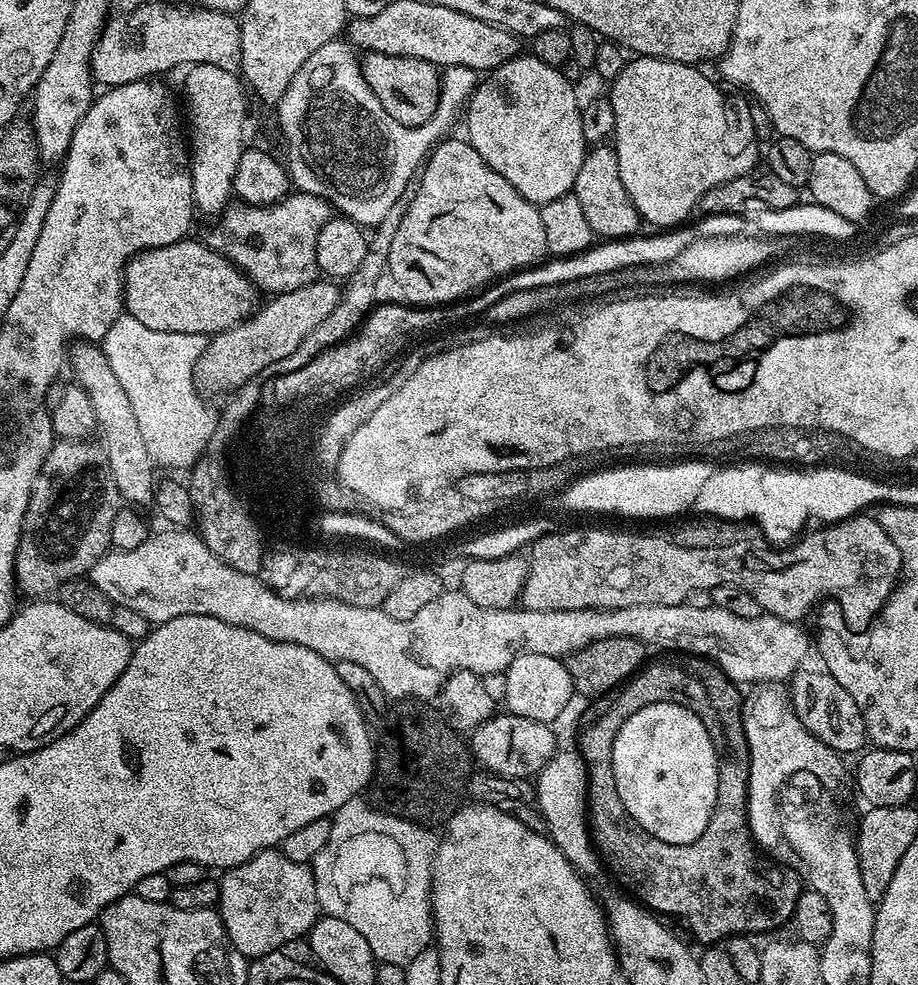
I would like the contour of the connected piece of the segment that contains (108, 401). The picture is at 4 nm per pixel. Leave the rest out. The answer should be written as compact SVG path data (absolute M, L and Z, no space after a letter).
M82 340L75 343L70 350L70 366L74 372L75 383L87 392L94 414L99 434L102 434L102 450L107 454L108 469L112 481L119 490L121 499L130 506L142 506L153 503L156 477L152 472L154 462L146 450L139 429L138 418L134 415L134 408L130 405L123 384L118 382L117 374L105 355L103 349L95 343Z

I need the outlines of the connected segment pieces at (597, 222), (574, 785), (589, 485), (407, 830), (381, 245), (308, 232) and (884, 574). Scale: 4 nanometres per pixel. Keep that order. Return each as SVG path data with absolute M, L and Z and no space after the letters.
M596 146L585 151L582 170L578 170L578 178L574 182L572 192L582 205L586 219L589 220L592 231L597 237L627 238L641 231L642 221L638 210L630 194L626 194L626 186L622 186L622 174L618 174L615 147Z
M557 751L535 777L534 783L536 804L540 807L547 835L562 849L577 872L589 874L594 871L596 864L598 868L598 853L588 830L588 775L579 751Z
M707 460L662 466L608 468L605 472L595 472L574 481L566 491L560 493L558 500L572 512L617 512L620 516L664 518L668 514L687 513L713 471L713 465Z
M364 798L347 800L331 817L332 829L330 830L330 839L327 840L326 846L322 846L322 850L318 850L318 854L310 865L314 874L314 882L316 883L318 902L320 903L320 910L323 915L342 918L342 922L350 922L350 926L354 926L354 930L358 930L358 934L362 934L362 938L366 938L366 943L370 945L370 950L374 950L376 959L380 964L402 964L406 966L414 958L418 958L418 954L422 954L422 950L430 947L434 940L434 913L431 901L432 863L436 857L438 836L437 833L432 833L435 831L431 827L423 824L411 824L408 820L403 820L397 816L391 816L388 812L380 811L379 808L373 806L369 801L368 804L364 801Z
M415 183L408 184L406 190L402 190L402 195L394 202L394 206L390 206L390 211L387 212L386 218L382 218L382 222L375 225L373 232L376 233L371 233L368 236L366 258L362 260L362 266L358 266L358 270L354 270L354 274L349 276L343 285L340 293L340 301L338 302L338 306L330 314L330 318L326 318L321 325L316 326L314 330L310 330L310 334L306 334L306 338L302 338L302 346L298 346L298 350L294 350L294 354L286 354L286 358L281 358L279 362L271 364L266 370L269 377L286 375L292 371L301 370L315 356L347 340L363 323L365 317L377 303L376 287L380 284L380 275L383 277L388 267L390 242L394 242L394 234L398 234L398 226L402 222L406 210L410 210L410 202L414 202L415 193Z
M299 190L289 193L276 204L234 202L222 212L216 230L206 238L206 243L209 248L223 253L259 291L280 295L319 279L317 238L321 227L331 218L331 203L325 197Z
M857 514L847 520L837 520L827 526L820 526L816 531L816 596L822 601L825 598L835 598L846 606L847 615L856 626L867 626L876 618L876 613L884 609L884 604L892 596L900 579L900 551L894 542L890 542L890 534L882 530L875 515Z

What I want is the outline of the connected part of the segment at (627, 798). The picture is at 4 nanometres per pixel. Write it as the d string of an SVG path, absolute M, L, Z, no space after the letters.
M658 702L638 710L626 719L618 738L614 738L614 782L618 782L618 798L632 815L632 820L654 838L667 844L689 844L706 830L714 810L718 791L718 762L710 734L697 714L674 702Z

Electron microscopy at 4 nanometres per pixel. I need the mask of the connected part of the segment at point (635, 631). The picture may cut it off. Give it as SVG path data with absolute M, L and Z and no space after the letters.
M164 530L149 535L135 550L105 552L98 562L94 562L90 573L90 582L113 605L130 606L130 610L138 610L142 618L153 625L165 624L170 618L178 618L186 614L202 614L210 618L218 618L235 628L254 630L271 640L290 642L298 646L306 646L320 656L333 662L358 662L369 672L374 682L385 696L395 698L411 698L416 702L428 702L439 697L444 683L458 671L472 671L481 678L505 672L518 658L518 654L550 654L566 658L570 653L582 650L595 640L602 638L638 638L642 643L656 648L669 648L672 652L686 652L693 657L708 657L725 672L729 679L740 686L745 684L776 684L791 679L811 649L810 636L801 629L799 623L784 621L782 618L767 614L754 618L738 618L738 614L729 614L721 608L699 608L686 602L678 605L646 605L626 606L625 608L587 608L586 610L526 610L519 606L510 608L487 608L478 602L470 602L463 591L446 590L434 602L430 602L414 618L399 620L390 618L383 607L363 608L347 604L341 600L327 598L301 598L291 600L278 596L269 588L259 575L251 572L240 572L231 568L225 560L216 557L204 545L199 535L192 530Z

